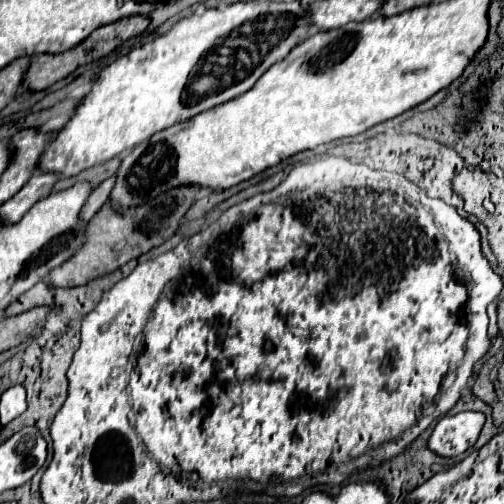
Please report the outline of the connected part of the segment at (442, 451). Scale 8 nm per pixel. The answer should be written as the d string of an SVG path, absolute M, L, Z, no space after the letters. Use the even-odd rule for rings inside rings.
M459 412L455 416L443 416L435 428L431 430L431 436L429 436L429 444L427 448L431 452L435 452L437 456L443 456L443 458L453 458L453 456L459 456L463 454L467 448L471 448L481 432L485 424L485 416L481 412Z

